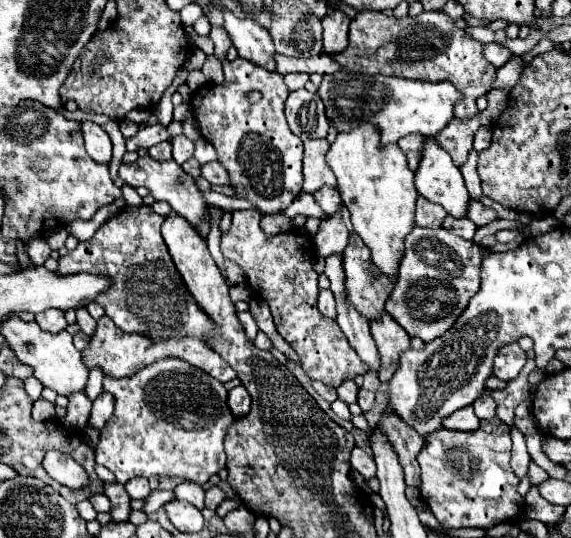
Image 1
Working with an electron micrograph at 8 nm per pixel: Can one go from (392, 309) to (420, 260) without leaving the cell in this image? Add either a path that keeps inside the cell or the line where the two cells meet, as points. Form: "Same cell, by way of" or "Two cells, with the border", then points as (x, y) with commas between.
Same cell, by way of (414, 287)

